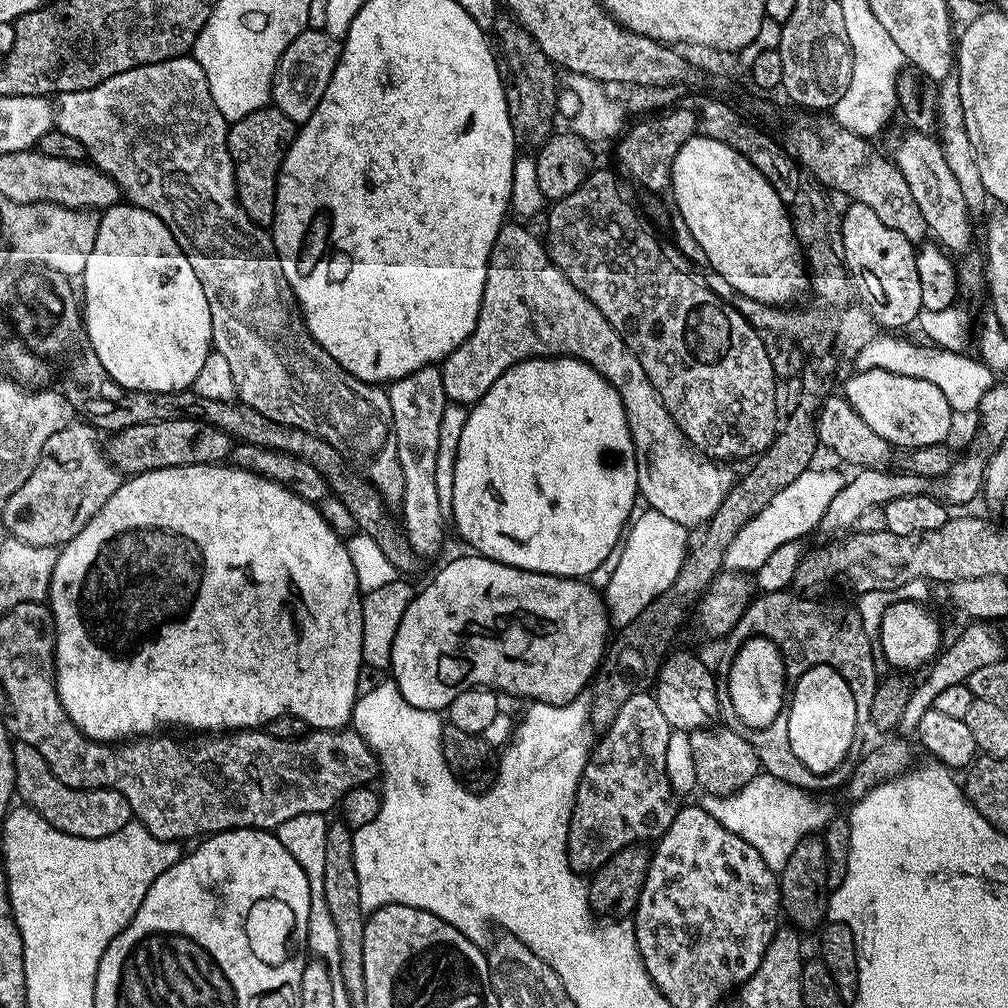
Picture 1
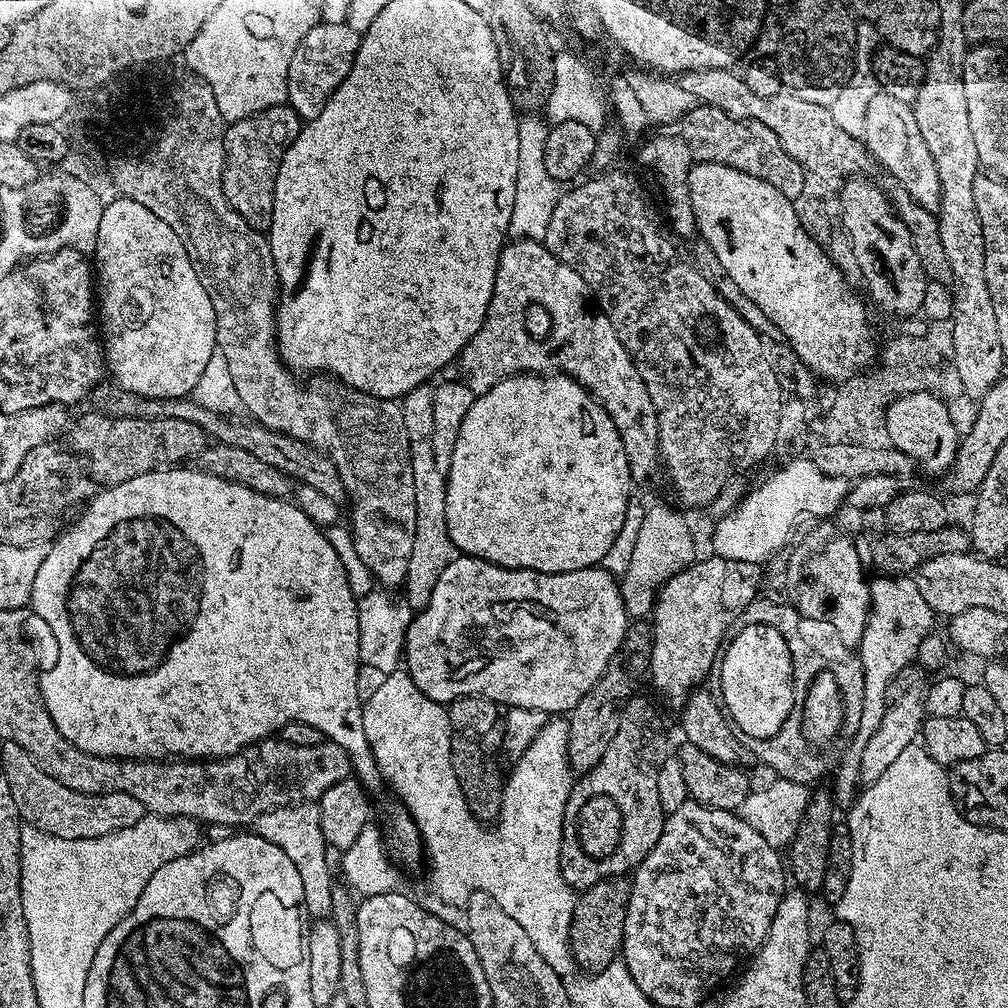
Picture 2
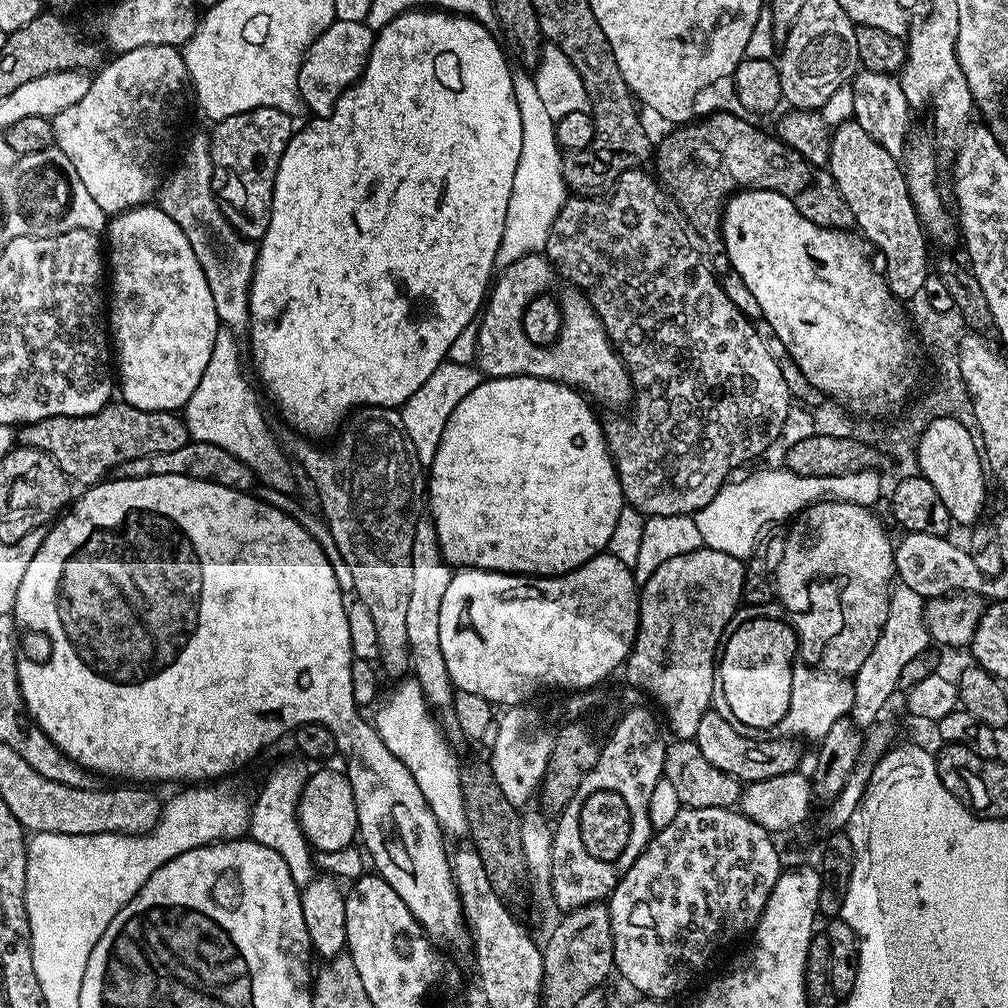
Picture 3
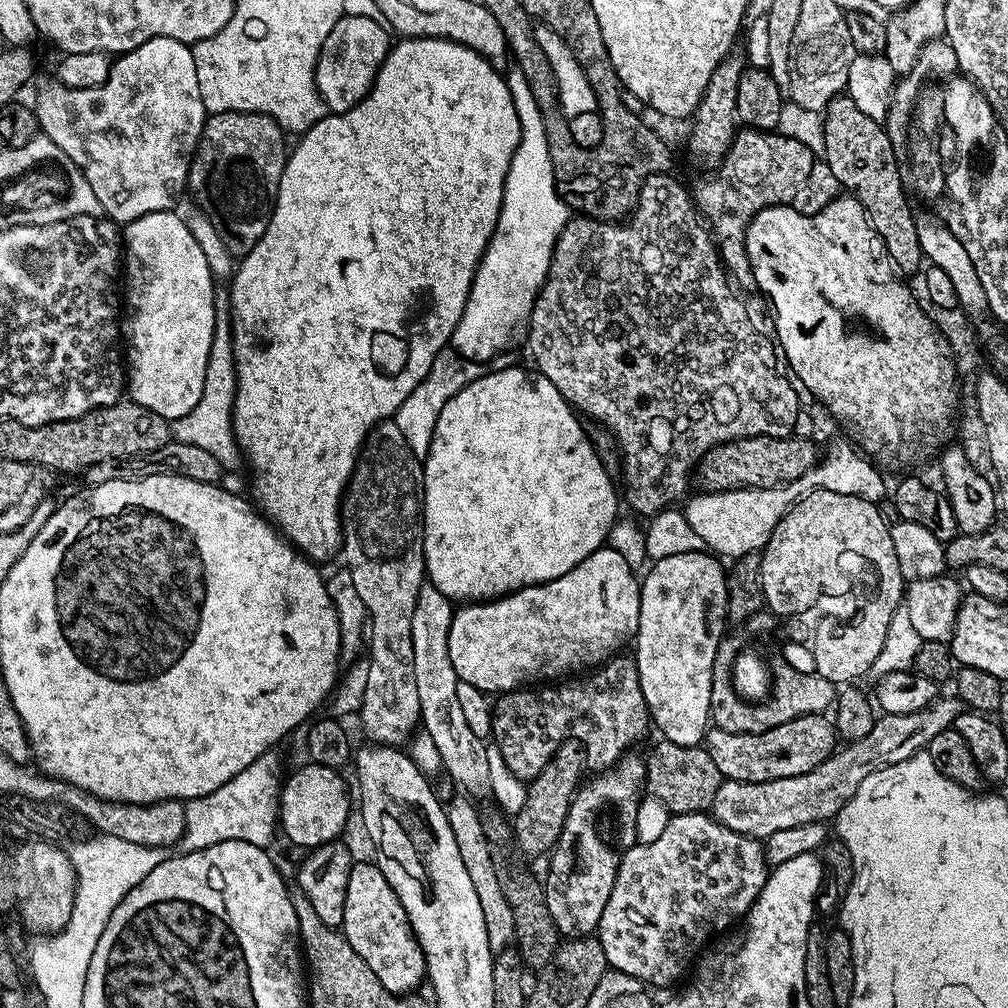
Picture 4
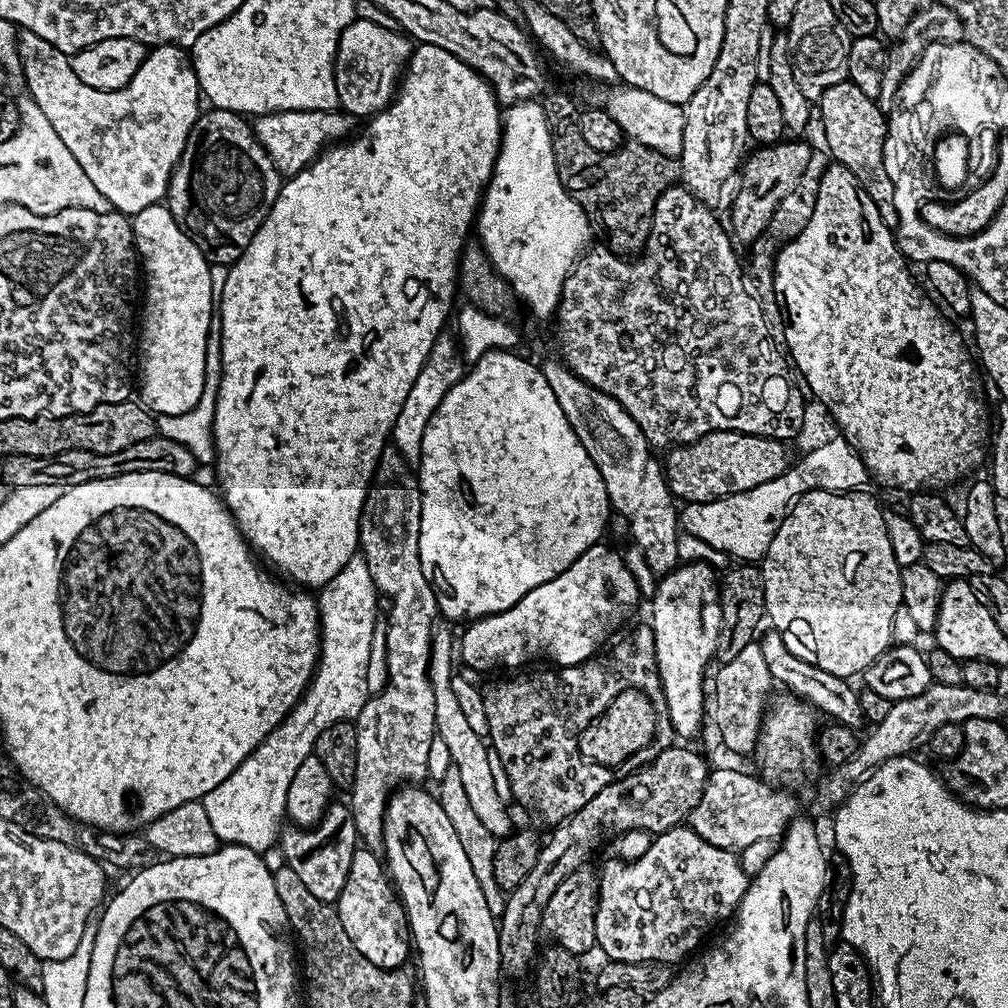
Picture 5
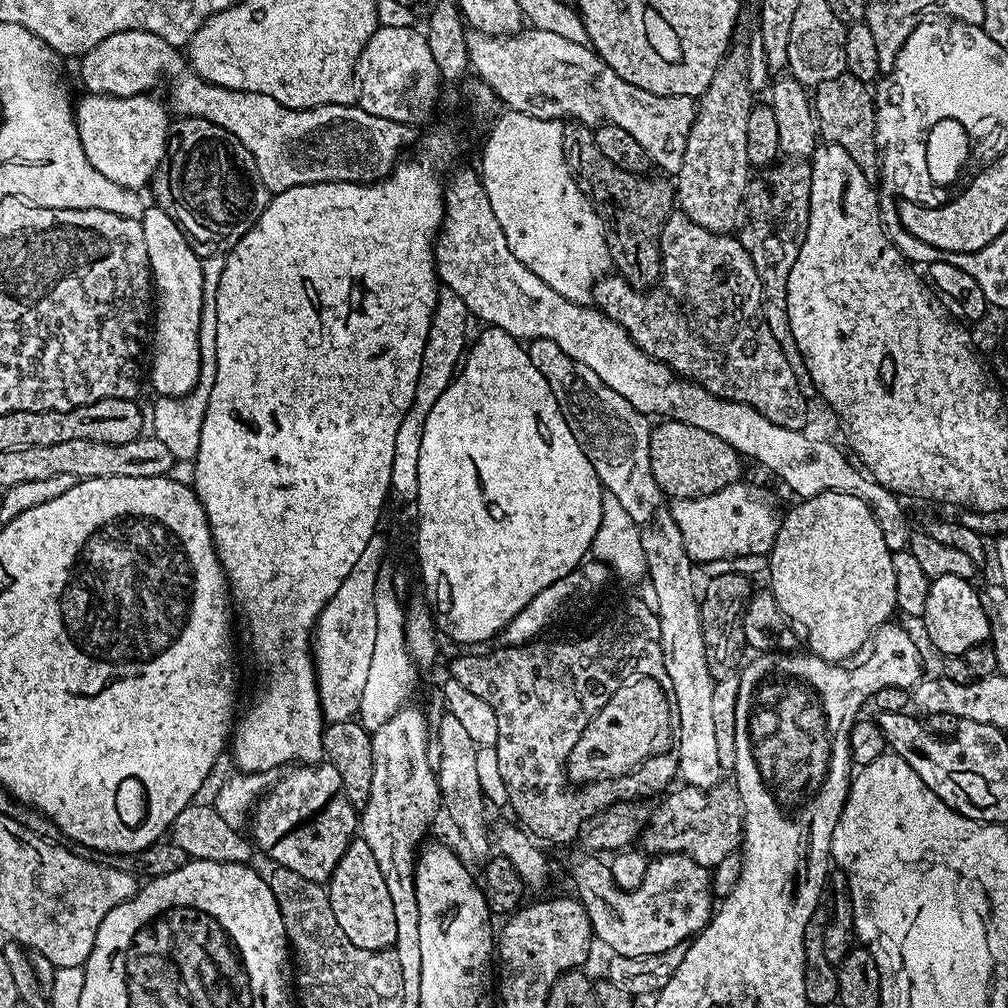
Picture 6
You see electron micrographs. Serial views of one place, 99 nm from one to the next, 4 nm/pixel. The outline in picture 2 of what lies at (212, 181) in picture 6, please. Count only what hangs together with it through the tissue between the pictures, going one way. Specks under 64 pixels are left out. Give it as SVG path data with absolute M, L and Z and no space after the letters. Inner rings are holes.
M289 103L270 106L252 116L231 121L225 127L222 190L228 205L254 230L267 233L272 225L274 190L280 163L294 138L298 138L301 127L299 114Z

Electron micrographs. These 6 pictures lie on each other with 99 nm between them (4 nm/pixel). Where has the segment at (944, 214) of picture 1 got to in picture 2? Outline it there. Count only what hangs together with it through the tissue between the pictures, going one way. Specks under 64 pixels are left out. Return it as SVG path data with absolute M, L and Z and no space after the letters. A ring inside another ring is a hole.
M880 90L870 102L866 110L866 122L862 139L865 148L868 149L868 155L873 161L876 160L882 167L888 171L887 175L893 180L902 182L906 190L918 201L926 210L939 213L940 211L940 183L938 182L938 170L934 170L934 158L930 154L930 149L926 147L926 141L923 140L922 134L918 131L918 118L914 118L914 110L909 101L902 98L894 98L894 94Z

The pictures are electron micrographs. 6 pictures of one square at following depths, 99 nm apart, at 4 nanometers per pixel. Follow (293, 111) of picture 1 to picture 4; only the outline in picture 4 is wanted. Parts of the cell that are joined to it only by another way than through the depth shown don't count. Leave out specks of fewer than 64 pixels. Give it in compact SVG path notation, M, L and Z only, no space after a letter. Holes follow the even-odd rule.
M343 15L330 30L316 63L316 88L329 113L339 114L350 110L372 90L378 70L390 51L390 32L374 18Z

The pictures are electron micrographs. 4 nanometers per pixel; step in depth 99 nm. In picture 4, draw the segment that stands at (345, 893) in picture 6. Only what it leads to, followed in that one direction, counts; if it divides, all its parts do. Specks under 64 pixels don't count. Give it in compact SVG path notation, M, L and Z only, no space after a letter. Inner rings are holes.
M353 863L350 878L346 882L346 910L342 925L344 937L354 946L358 958L374 970L374 978L386 986L386 990L397 994L408 994L426 980L424 955L416 936L412 932L410 922L406 918L406 910L402 910L402 902L398 902L398 894L386 882L382 870L375 863Z

